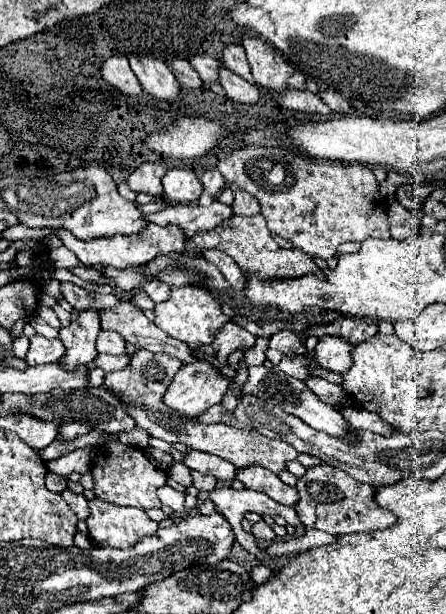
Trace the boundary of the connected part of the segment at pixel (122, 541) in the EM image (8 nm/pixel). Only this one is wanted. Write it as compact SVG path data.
M99 497L89 501L89 537L97 547L131 547L147 535L155 535L159 525L147 517L143 509L119 507Z

